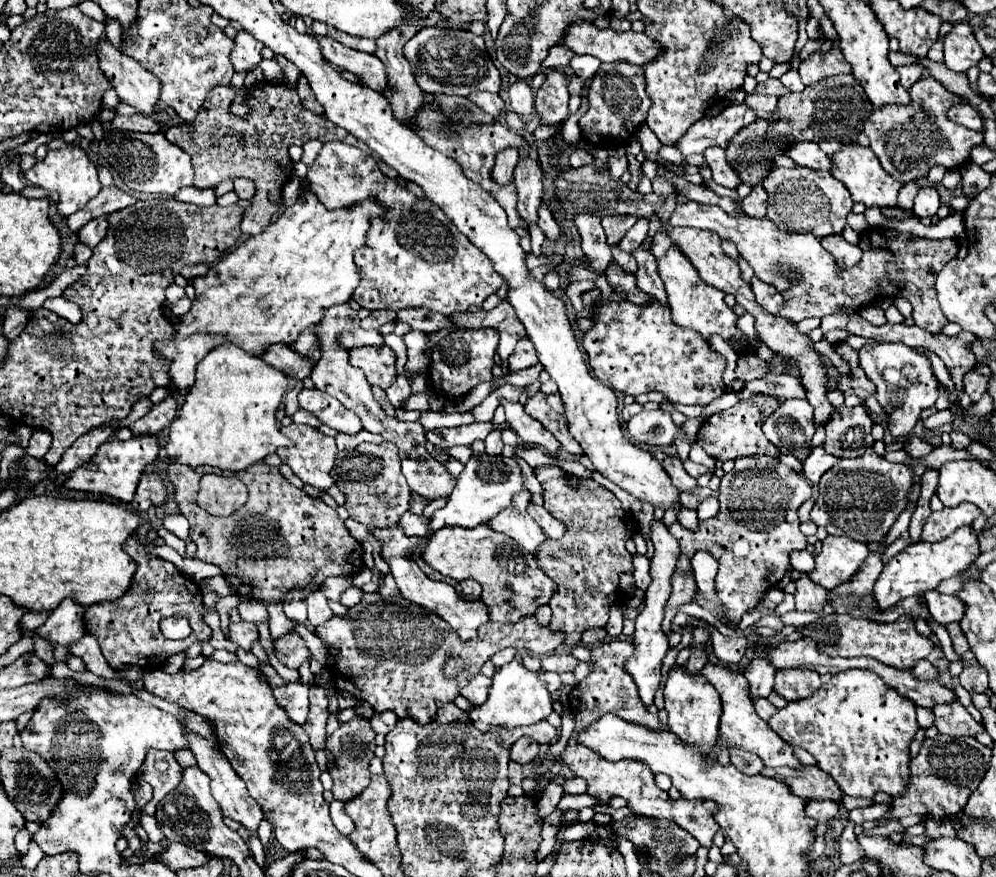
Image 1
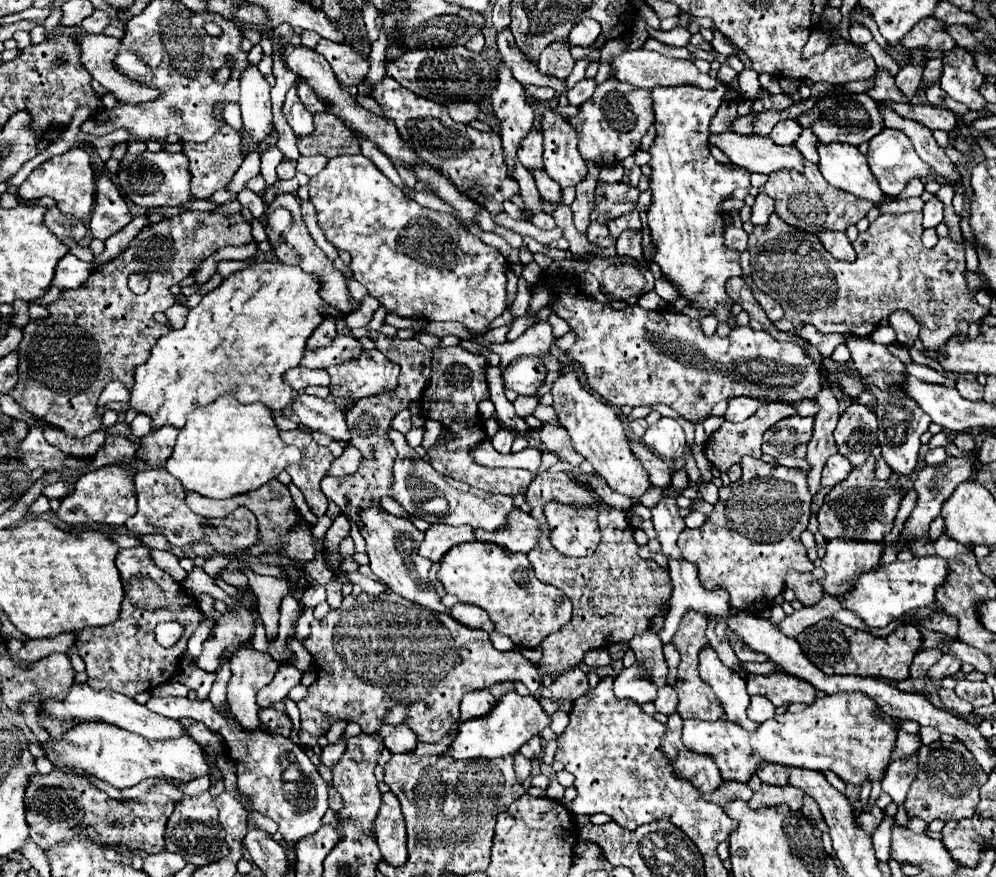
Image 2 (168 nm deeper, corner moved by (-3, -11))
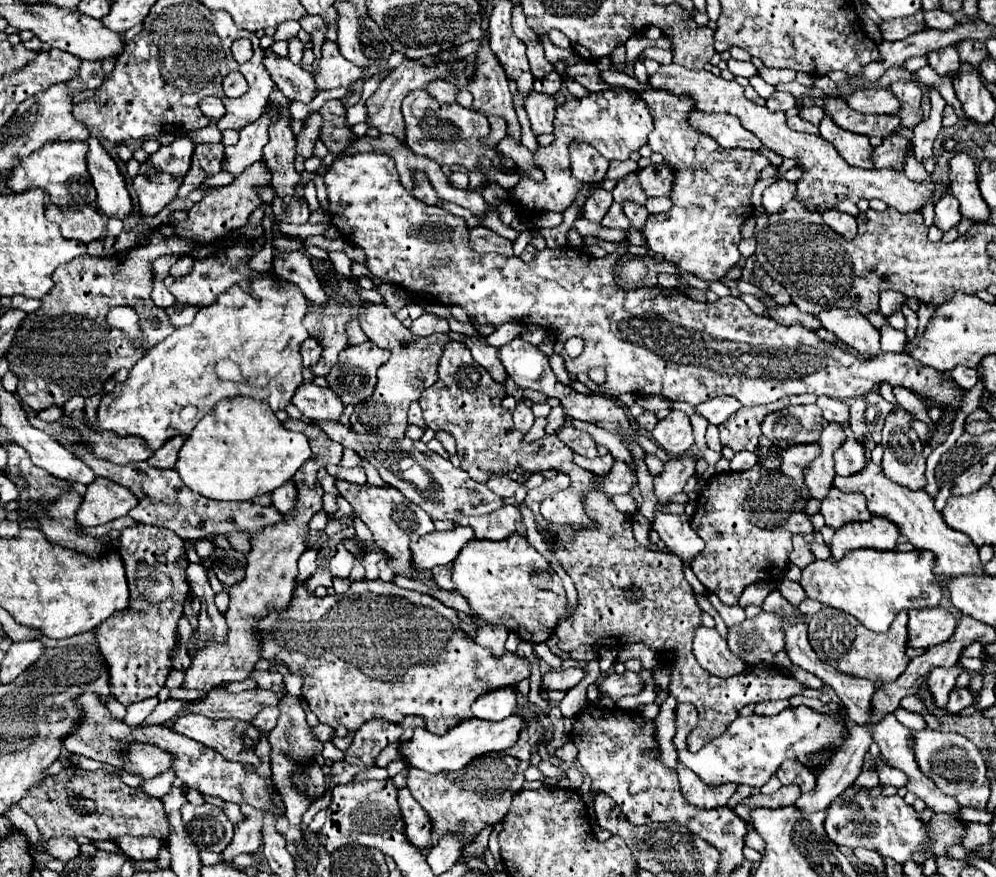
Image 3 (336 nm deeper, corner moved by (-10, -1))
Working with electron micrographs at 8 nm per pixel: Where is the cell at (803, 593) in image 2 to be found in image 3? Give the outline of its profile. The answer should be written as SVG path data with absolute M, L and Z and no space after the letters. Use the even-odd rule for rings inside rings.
M799 536L799 538L795 538L795 546L793 546L793 552L791 552L791 564L795 564L797 568L807 568L811 562L815 562L815 556L813 556L813 552L807 548L807 544L805 544L805 540Z

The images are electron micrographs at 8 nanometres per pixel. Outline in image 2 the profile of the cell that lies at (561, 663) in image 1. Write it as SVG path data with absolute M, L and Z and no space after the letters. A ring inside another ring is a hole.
M574 668L564 672L562 676L558 676L550 686L542 688L540 696L542 698L550 698L550 700L576 700L580 698L584 692L588 692L588 678L584 674L584 670Z

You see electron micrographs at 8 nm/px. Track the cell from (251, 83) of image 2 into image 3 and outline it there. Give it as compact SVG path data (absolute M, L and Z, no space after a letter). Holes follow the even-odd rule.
M267 104L263 108L263 114L243 126L239 130L239 142L235 146L225 148L225 160L223 160L223 170L231 174L241 174L247 166L259 162L263 158L263 146L269 142L269 126L277 120L277 106Z

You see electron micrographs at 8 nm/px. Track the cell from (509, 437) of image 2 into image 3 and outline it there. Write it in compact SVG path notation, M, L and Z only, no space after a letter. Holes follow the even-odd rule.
M517 402L517 408L515 408L515 412L513 412L513 422L515 422L515 426L513 426L513 428L515 428L517 432L527 434L527 432L531 430L533 422L535 422L535 416L533 416L531 408L527 408L525 404Z

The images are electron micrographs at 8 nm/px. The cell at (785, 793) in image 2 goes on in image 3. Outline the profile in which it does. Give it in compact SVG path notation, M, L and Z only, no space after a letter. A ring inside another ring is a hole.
M789 784L789 786L781 786L777 792L773 794L755 794L747 800L743 800L739 806L735 806L735 812L743 818L749 820L749 808L779 808L779 806L791 806L797 802L797 798L801 796L799 786Z

